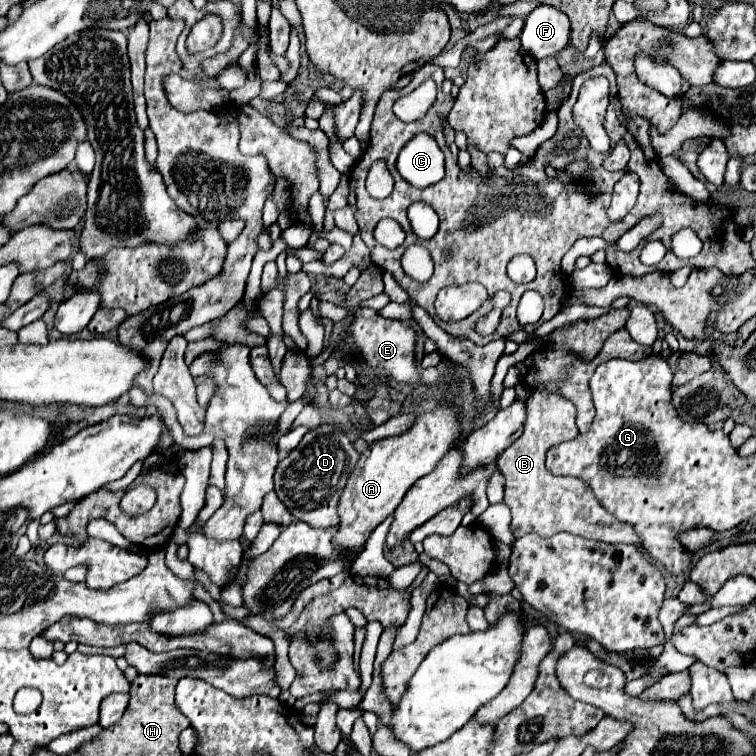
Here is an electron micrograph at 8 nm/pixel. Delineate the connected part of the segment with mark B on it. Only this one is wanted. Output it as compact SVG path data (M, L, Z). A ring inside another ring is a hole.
M533 388L527 398L527 422L525 430L511 448L507 448L499 460L499 472L505 478L503 502L511 508L511 532L515 538L535 532L539 536L553 536L557 532L571 532L583 538L607 542L607 544L639 544L633 528L627 522L619 522L611 516L593 496L591 488L575 478L553 476L545 468L545 452L565 440L573 440L579 432L575 426L573 402L563 396L549 394L543 388Z

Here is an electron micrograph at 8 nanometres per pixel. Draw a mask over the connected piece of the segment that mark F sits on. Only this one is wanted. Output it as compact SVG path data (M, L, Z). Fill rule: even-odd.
M537 6L527 18L521 30L521 48L535 60L543 60L559 54L571 36L571 24L565 14L553 6Z

